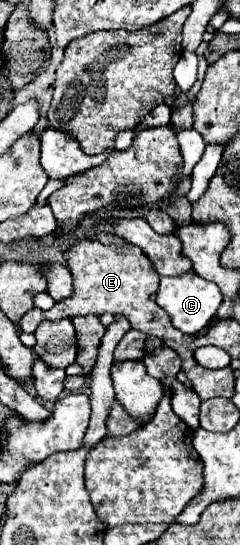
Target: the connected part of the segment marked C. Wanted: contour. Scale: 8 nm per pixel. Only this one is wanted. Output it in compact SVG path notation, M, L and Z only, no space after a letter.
M186 272L180 276L162 276L156 302L168 312L170 320L182 334L196 334L198 330L208 328L210 320L216 316L216 310L222 302L222 294L214 282L204 280L194 272Z

